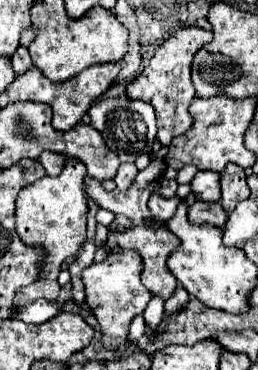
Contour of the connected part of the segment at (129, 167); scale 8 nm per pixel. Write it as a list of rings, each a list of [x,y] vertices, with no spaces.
[[[121,164],[121,166],[119,166],[119,170],[117,170],[117,176],[115,176],[117,188],[119,188],[119,190],[127,190],[127,188],[131,186],[131,182],[133,182],[135,174],[137,174],[135,164]]]

